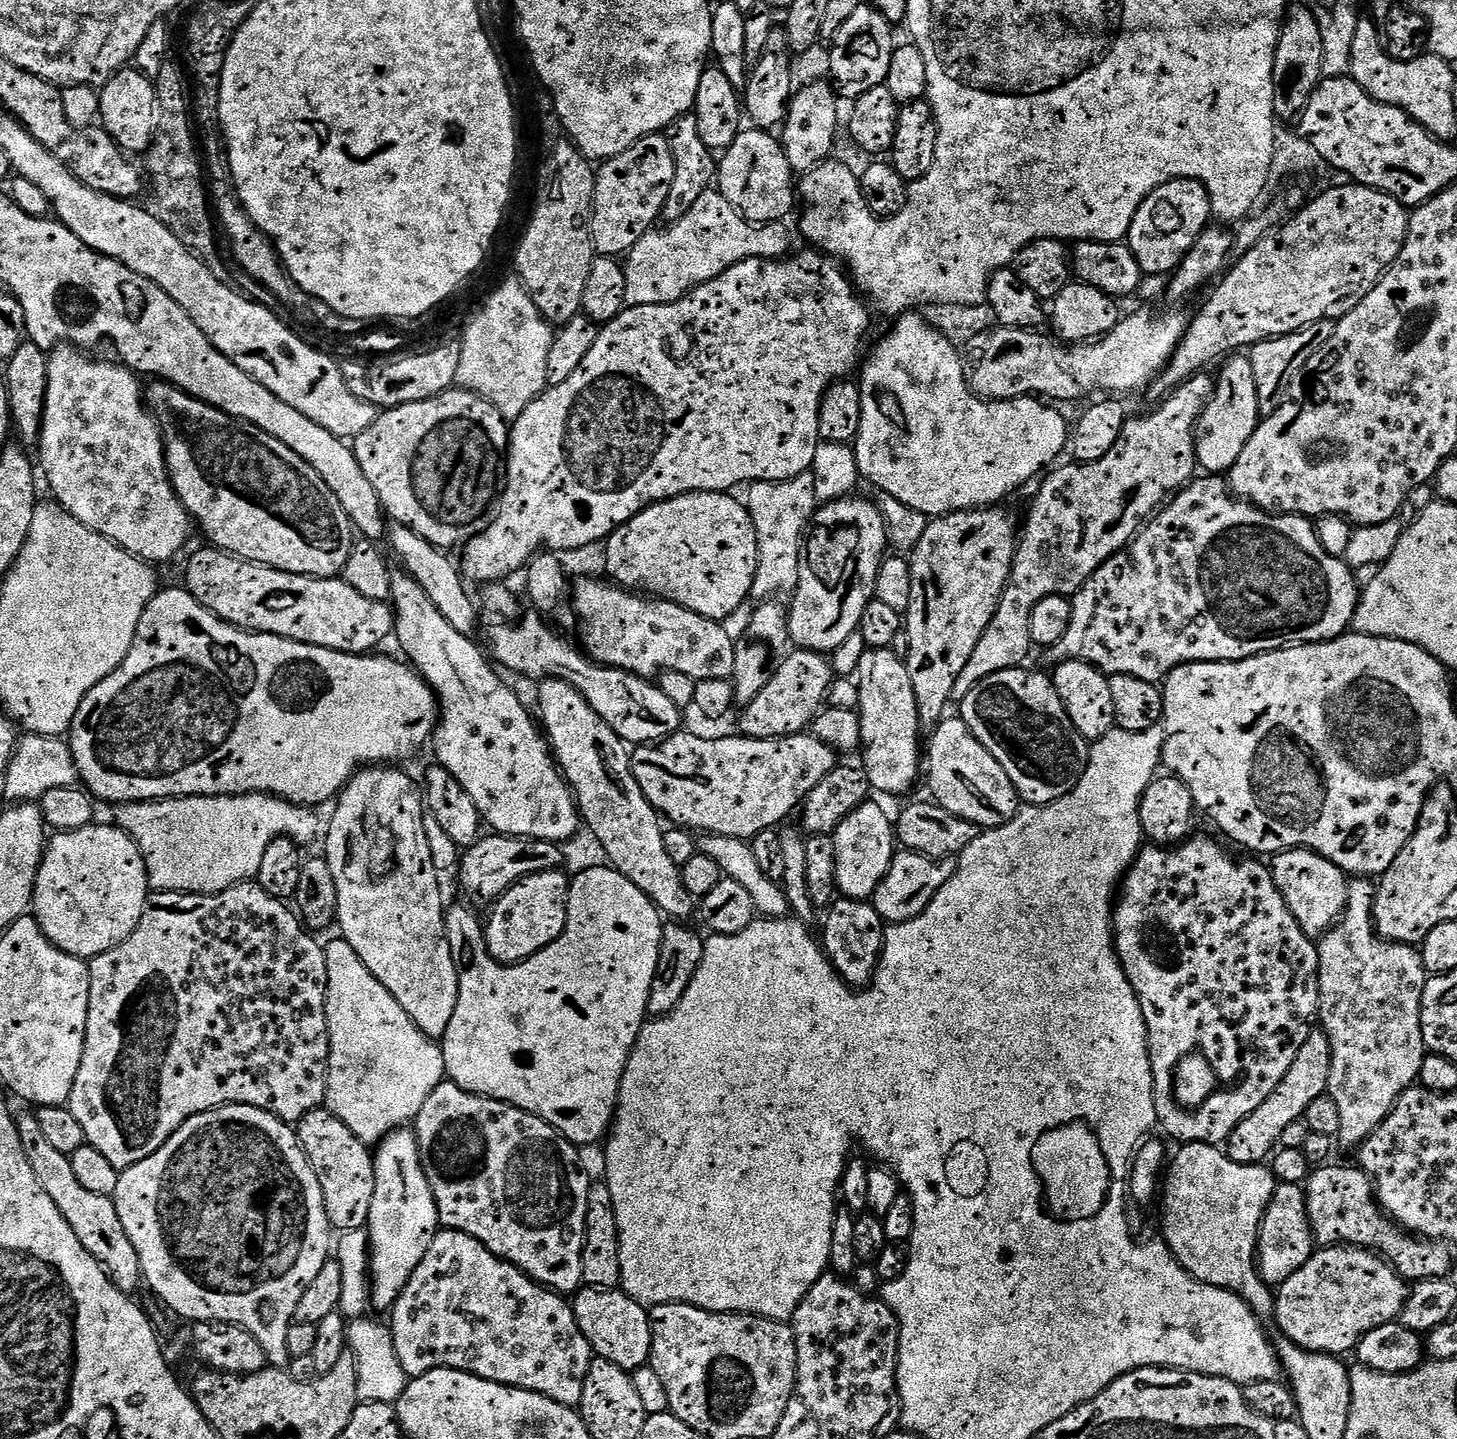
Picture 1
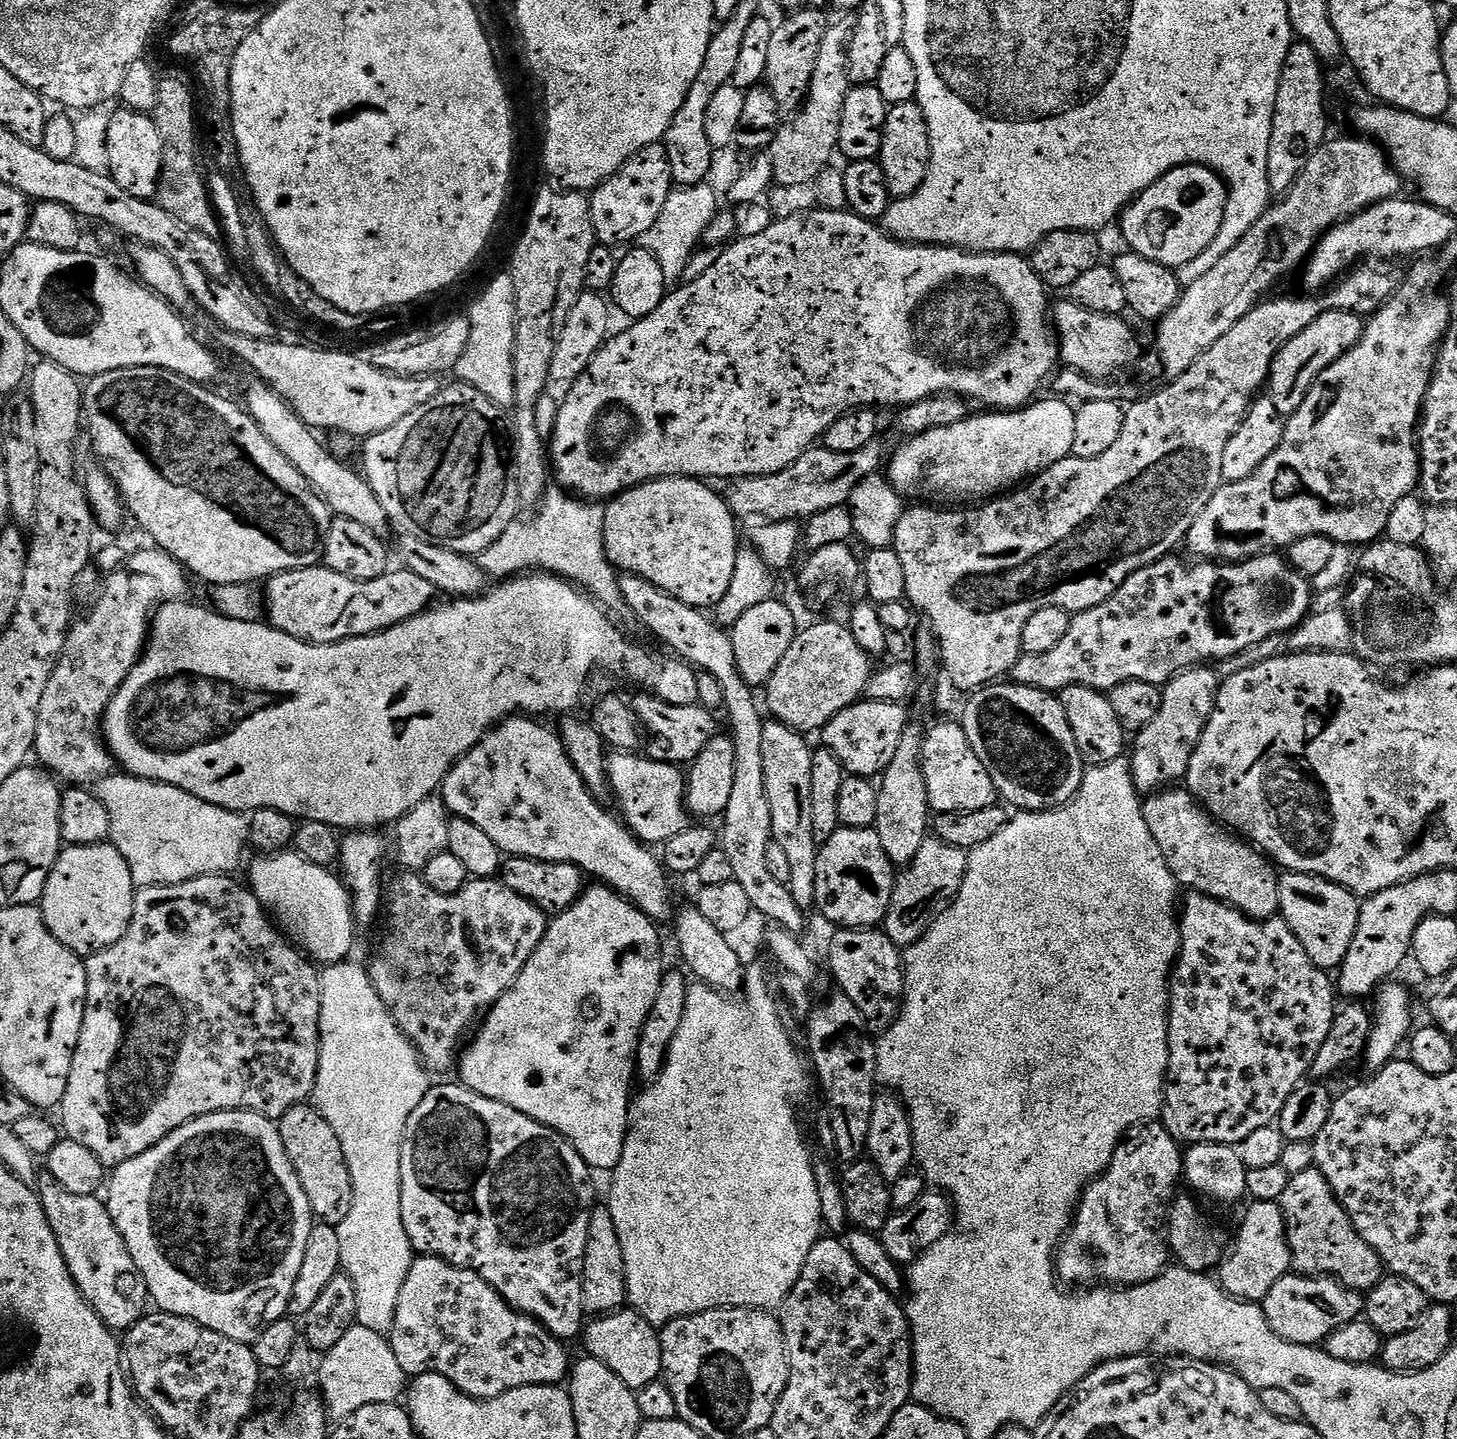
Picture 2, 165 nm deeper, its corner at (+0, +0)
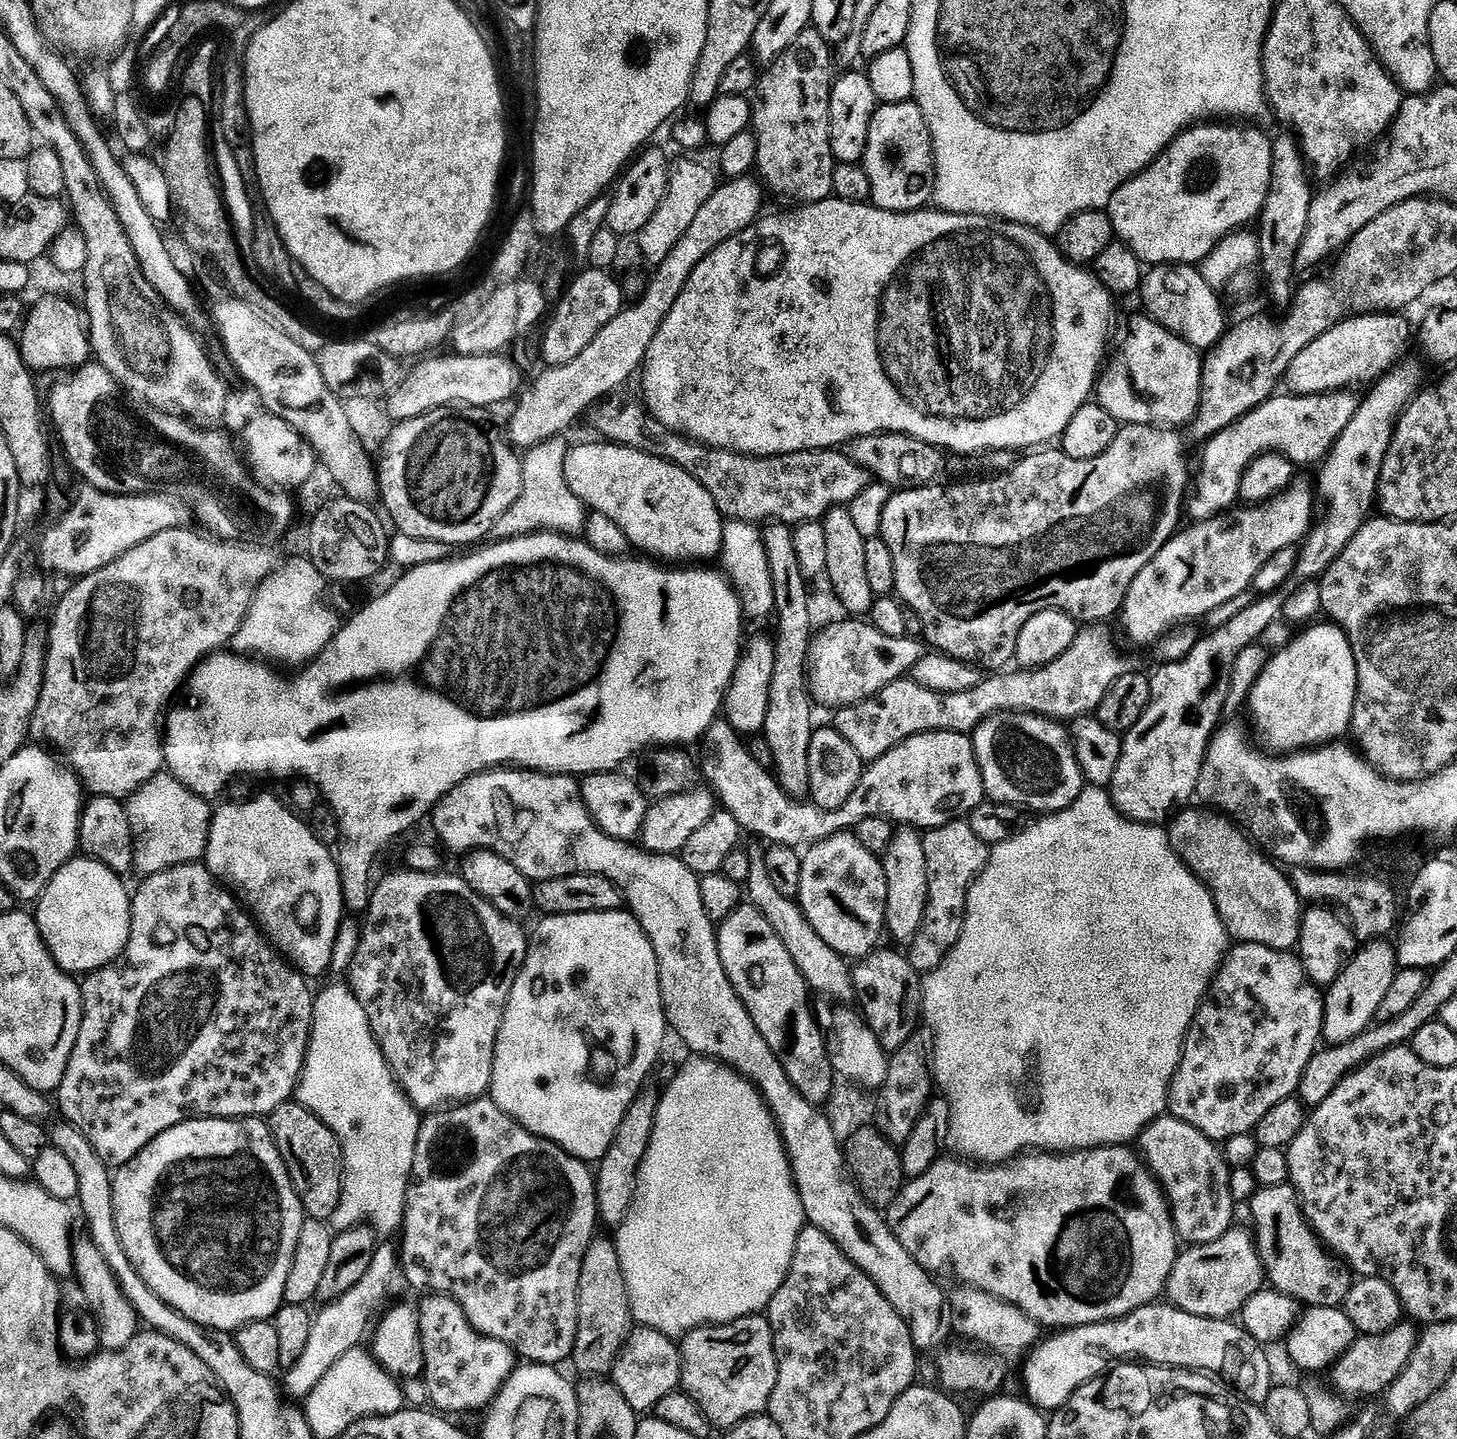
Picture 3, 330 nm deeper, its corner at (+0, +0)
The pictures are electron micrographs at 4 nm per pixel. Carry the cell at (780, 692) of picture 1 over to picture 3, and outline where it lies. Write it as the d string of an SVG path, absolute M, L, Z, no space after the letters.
M844 618L812 637L808 651L808 695L817 705L831 710L849 708L877 696L895 680L905 679L920 660L922 649L919 639L908 636L886 638L864 618Z

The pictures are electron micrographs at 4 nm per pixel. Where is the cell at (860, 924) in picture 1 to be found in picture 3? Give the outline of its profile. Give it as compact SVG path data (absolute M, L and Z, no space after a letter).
M878 948L866 957L861 957L852 971L853 993L864 1020L874 1030L885 1052L893 1054L914 1035L923 1015L923 979L921 973L914 970L903 953Z

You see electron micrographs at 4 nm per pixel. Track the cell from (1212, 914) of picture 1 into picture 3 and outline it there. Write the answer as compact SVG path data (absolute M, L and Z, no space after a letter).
M1237 943L1229 947L1216 977L1212 979L1212 987L1196 1011L1192 1025L1188 1031L1188 1037L1184 1040L1184 1052L1180 1056L1180 1065L1172 1079L1172 1085L1168 1088L1167 1111L1178 1117L1182 1122L1194 1126L1202 1134L1217 1142L1227 1142L1236 1136L1247 1136L1255 1133L1259 1123L1270 1114L1279 1103L1297 1095L1300 1083L1303 1080L1304 1071L1322 1044L1324 1034L1324 998L1325 993L1308 978L1308 972L1304 969L1304 962L1295 951L1279 952L1270 946L1258 946L1257 944Z

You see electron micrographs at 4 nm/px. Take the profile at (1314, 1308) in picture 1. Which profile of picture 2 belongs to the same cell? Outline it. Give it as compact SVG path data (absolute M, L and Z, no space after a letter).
M1289 1274L1274 1282L1270 1294L1263 1298L1262 1307L1270 1326L1283 1340L1291 1344L1320 1346L1331 1332L1361 1315L1362 1296L1326 1276Z

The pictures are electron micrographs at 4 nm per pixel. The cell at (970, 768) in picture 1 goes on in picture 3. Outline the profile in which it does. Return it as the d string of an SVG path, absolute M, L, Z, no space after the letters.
M723 718L713 720L702 737L703 744L702 776L703 779L705 776L706 779L712 780L711 787L723 811L734 814L741 829L762 836L768 840L769 845L781 844L787 848L804 850L820 840L837 836L841 830L855 829L857 824L871 816L887 816L893 822L921 830L941 828L952 820L971 816L974 809L986 800L984 779L976 761L976 749L973 741L963 732L924 732L920 736L912 736L906 742L902 742L894 750L887 752L881 760L871 761L854 794L834 812L824 812L811 802L806 804L806 808L799 808L796 805L799 803L780 789L780 782L775 775L758 762L754 762L754 758L748 753L748 744L740 733L734 730L734 726L730 726L728 720Z

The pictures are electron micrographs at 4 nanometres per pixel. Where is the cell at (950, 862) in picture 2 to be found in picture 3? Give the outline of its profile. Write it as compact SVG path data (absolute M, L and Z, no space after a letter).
M963 819L952 820L941 828L927 829L923 837L928 863L928 901L922 926L907 945L906 957L914 970L927 974L948 957L950 950L958 942L964 925L968 891L988 864L990 848Z

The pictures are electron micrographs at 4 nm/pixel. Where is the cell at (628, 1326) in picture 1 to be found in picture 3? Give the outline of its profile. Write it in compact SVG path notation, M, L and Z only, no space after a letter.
M637 1327L629 1332L624 1349L612 1365L610 1379L622 1390L622 1398L630 1402L637 1414L651 1413L666 1398L666 1394L677 1391L680 1383L680 1350L677 1341L671 1336L664 1336L653 1328Z

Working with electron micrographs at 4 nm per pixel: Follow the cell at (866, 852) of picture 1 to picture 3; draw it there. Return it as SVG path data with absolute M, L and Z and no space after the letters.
M841 830L837 836L818 841L803 853L799 906L810 926L818 930L822 942L826 942L826 946L830 946L838 955L849 961L856 962L877 950L881 943L880 935L883 937L886 932L884 919L887 898L888 887L881 857L875 852L866 850L866 846L862 846L862 842L858 842L858 838L851 831Z

